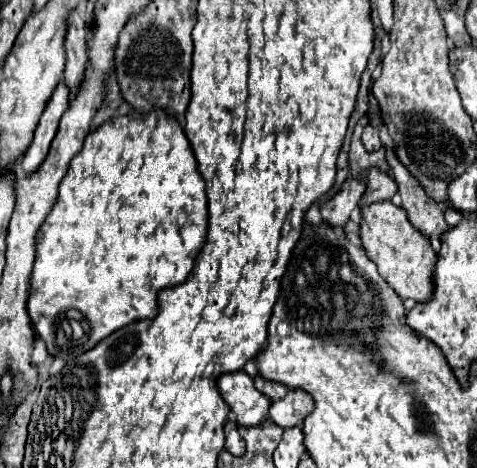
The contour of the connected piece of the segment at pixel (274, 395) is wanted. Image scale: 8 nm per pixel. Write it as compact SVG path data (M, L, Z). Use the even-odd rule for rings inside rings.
M260 376L254 378L254 384L256 384L256 388L258 388L264 396L268 396L272 402L274 402L274 400L280 400L280 398L284 398L284 396L288 394L288 388L286 388L286 386L280 386L280 384L276 384L276 382L268 382L268 380L260 378Z

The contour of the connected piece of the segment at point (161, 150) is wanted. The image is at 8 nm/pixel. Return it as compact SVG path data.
M152 110L152 114L130 118L130 116L118 116L106 124L102 124L98 130L90 132L84 140L82 150L70 160L68 172L60 182L58 200L52 206L52 212L46 216L44 224L40 226L36 234L36 260L28 290L28 312L32 326L36 334L46 342L46 350L54 358L62 358L64 362L70 362L78 358L80 354L92 350L98 342L102 342L112 332L128 326L136 320L152 320L158 314L158 292L170 286L176 286L184 282L194 266L196 254L200 252L208 228L208 202L206 202L206 184L204 178L198 172L196 156L190 148L190 142L186 134L182 132L178 122L172 122L172 118L164 118L164 110Z

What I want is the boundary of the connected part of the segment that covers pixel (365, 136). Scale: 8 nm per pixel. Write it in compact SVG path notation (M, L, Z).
M368 124L368 126L364 128L364 132L362 132L362 142L364 142L364 148L366 148L368 152L376 152L376 150L382 148L380 136L378 136L378 132L376 132L370 124Z

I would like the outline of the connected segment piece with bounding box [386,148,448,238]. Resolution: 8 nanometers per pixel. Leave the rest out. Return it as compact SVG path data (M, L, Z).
M386 148L386 162L392 170L394 182L398 184L398 194L402 196L402 208L406 210L412 226L418 228L428 238L444 234L444 230L448 230L448 224L444 222L442 208L426 194L422 184L402 166L392 148Z

